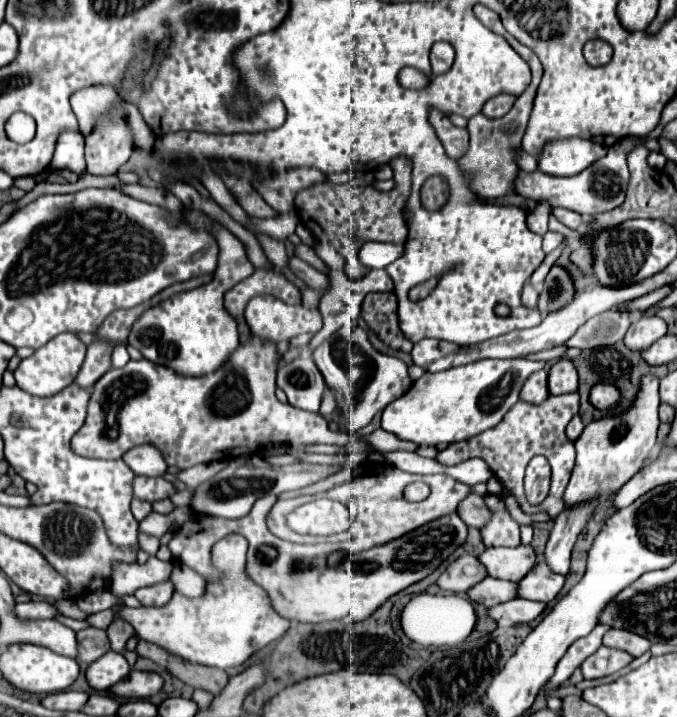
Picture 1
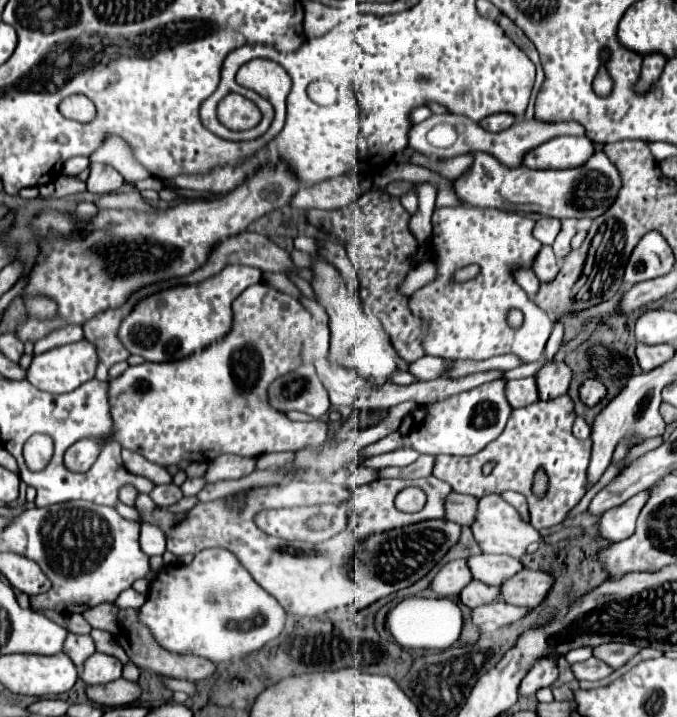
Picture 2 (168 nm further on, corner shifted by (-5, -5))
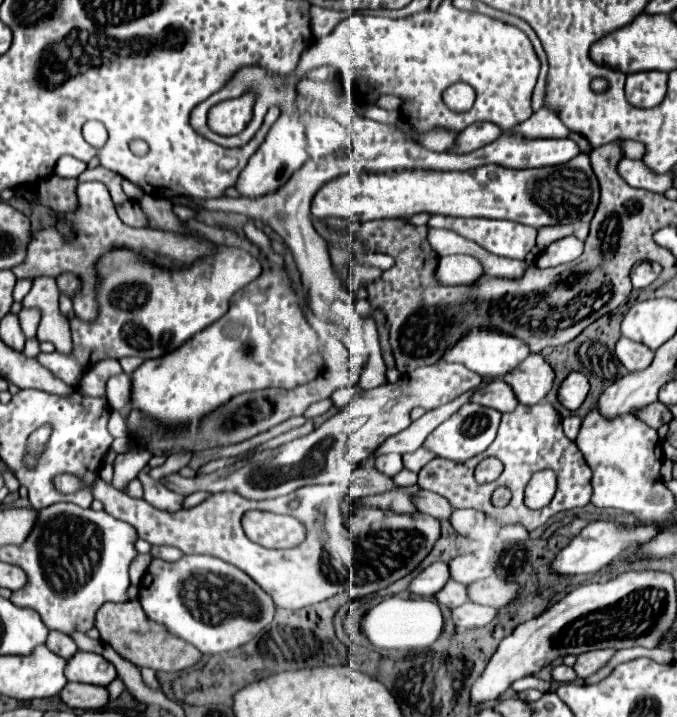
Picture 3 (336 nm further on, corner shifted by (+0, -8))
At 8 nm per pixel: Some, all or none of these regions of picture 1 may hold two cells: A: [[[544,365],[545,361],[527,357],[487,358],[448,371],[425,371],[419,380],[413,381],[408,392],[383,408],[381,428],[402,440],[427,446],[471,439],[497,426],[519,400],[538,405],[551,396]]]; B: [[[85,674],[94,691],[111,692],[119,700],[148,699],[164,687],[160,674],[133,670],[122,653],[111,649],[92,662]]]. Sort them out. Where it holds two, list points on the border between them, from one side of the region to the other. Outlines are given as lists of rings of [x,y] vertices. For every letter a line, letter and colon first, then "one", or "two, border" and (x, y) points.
A: two, border (542, 369), (533, 372), (524, 381), (519, 391), (520, 399)
B: two, border (132, 670), (121, 679), (110, 691)

